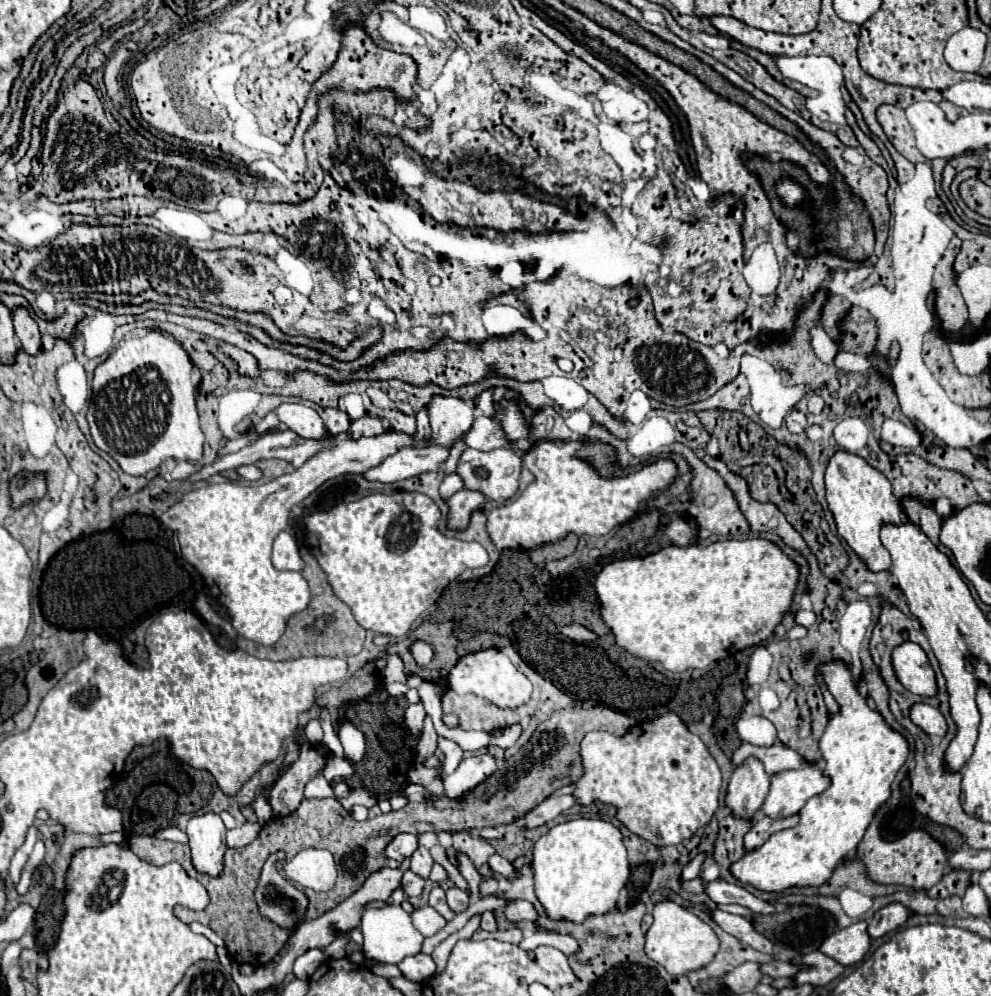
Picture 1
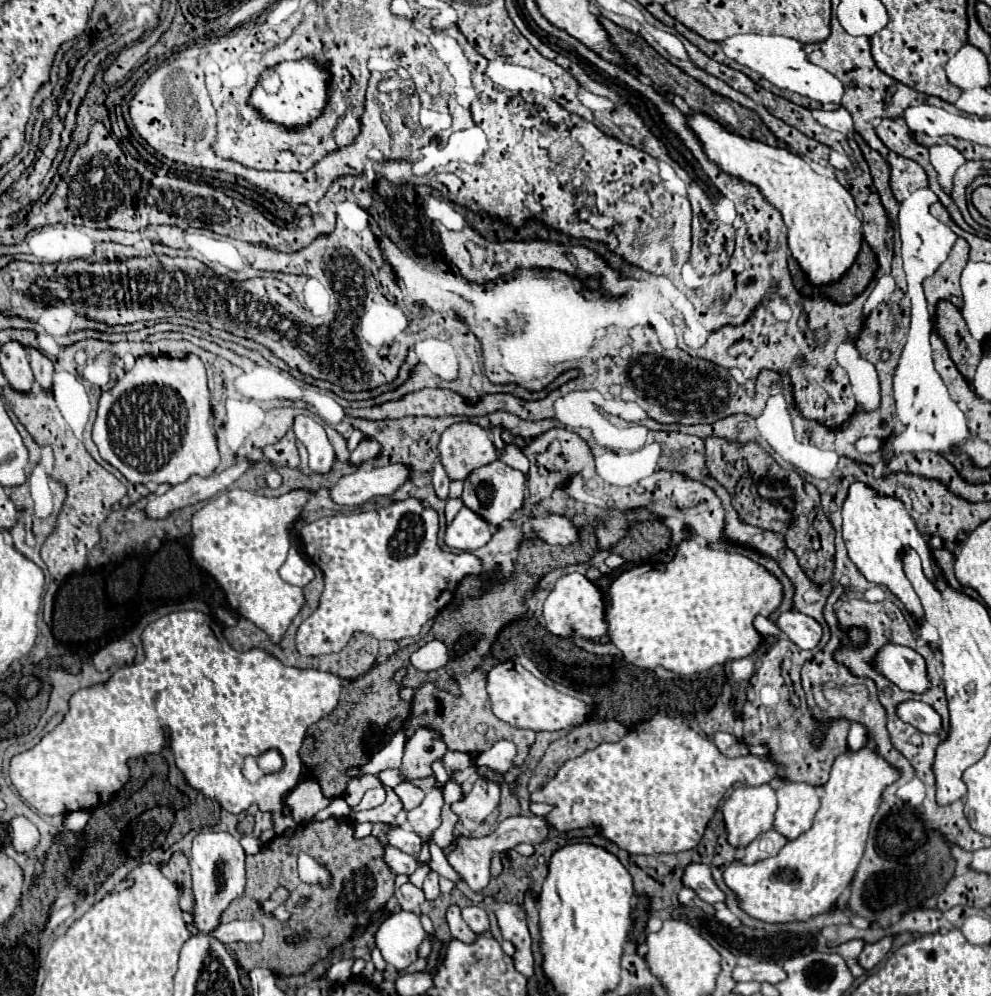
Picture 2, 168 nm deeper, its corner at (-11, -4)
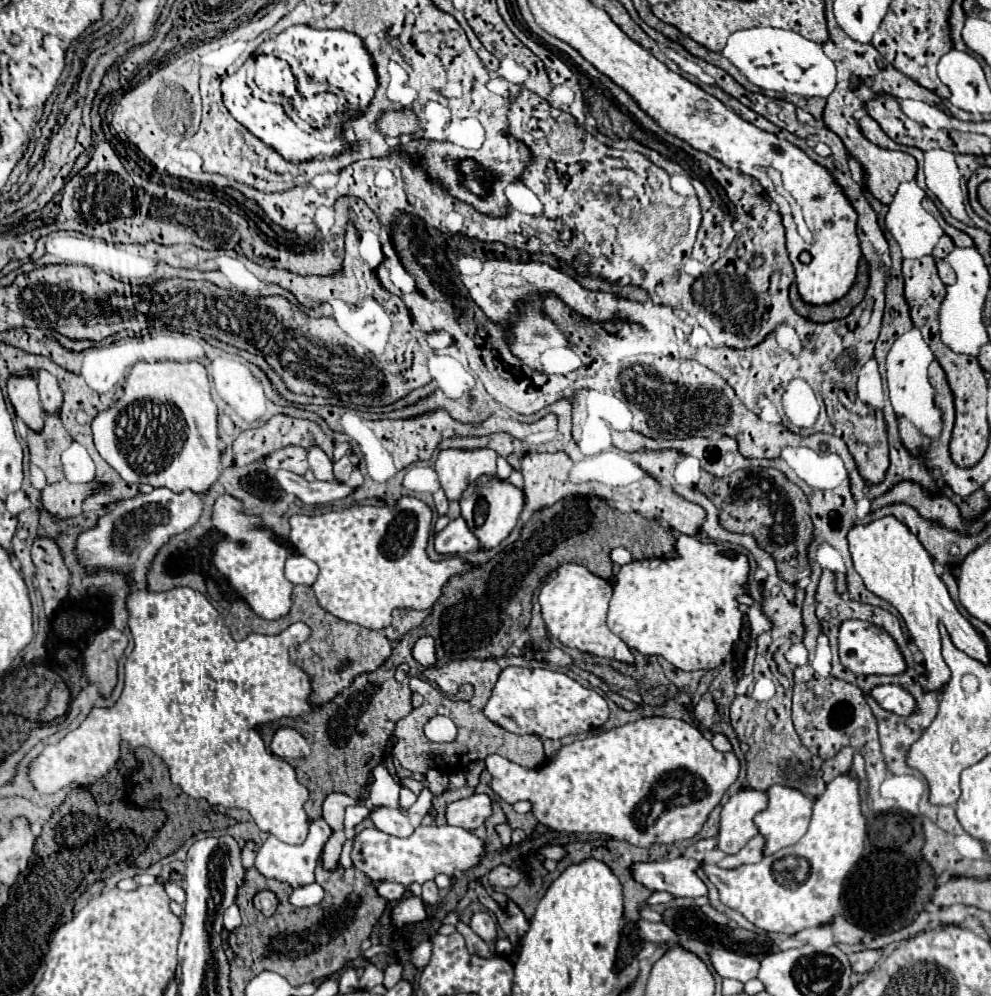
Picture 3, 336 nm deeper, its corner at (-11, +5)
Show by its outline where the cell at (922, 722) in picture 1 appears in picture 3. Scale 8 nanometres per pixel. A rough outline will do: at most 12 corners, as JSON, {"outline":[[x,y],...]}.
{"outline":[[882,684],[870,696],[888,712],[916,712],[914,698],[898,684]]}

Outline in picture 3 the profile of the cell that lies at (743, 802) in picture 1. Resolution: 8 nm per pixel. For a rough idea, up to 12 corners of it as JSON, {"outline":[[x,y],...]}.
{"outline":[[738,790],[722,806],[718,848],[736,854],[758,834],[766,792]]}

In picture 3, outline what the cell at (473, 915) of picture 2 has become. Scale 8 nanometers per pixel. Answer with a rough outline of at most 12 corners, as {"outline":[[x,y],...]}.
{"outline":[[486,912],[472,916],[470,928],[484,940],[498,936],[496,922]]}

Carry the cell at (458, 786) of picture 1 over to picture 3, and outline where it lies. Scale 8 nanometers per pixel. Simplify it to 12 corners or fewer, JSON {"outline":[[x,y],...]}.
{"outline":[[488,794],[448,804],[446,822],[476,830],[492,814]]}

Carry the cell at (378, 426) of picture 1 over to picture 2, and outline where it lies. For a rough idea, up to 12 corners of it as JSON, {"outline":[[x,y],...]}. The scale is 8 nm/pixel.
{"outline":[[362,439],[352,451],[350,461],[362,461],[378,455],[376,439]]}

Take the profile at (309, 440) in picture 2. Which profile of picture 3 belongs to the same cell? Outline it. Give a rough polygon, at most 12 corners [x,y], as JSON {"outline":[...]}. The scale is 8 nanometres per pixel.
{"outline":[[318,446],[308,450],[316,480],[334,480],[332,460]]}

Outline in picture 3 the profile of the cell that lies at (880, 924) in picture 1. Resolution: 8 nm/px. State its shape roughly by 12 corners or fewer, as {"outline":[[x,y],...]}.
{"outline":[[876,950],[850,954],[852,972],[870,972],[880,958]]}

